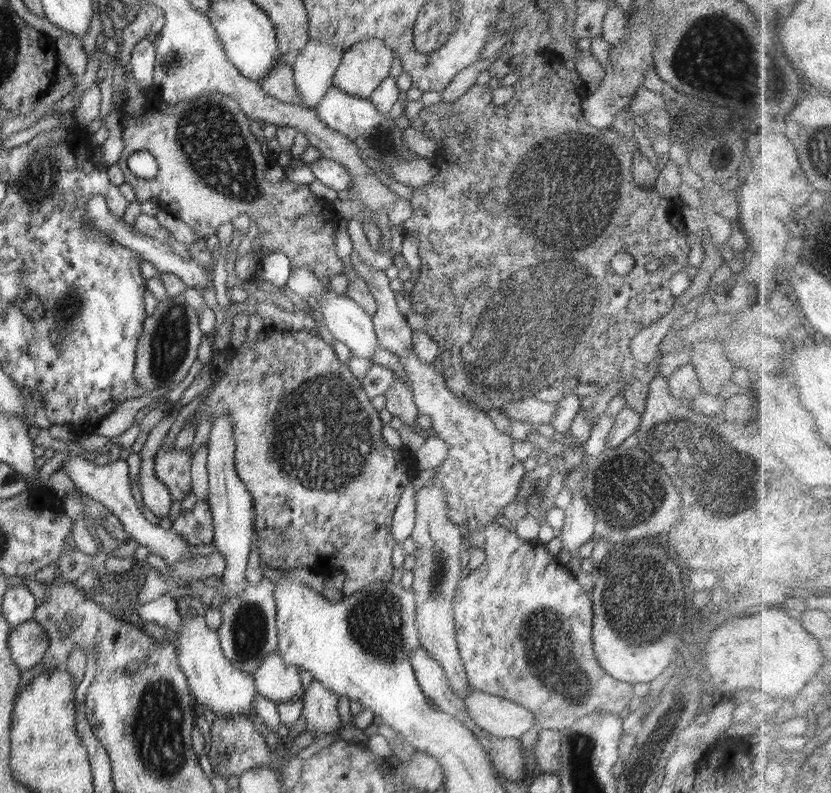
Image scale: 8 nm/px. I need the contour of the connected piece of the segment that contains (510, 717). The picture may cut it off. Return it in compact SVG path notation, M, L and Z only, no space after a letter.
M472 689L463 701L470 718L498 738L519 739L535 726L535 717L527 708L498 696Z

